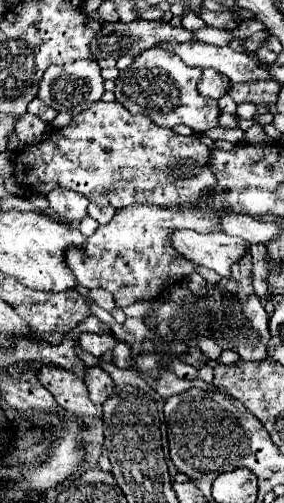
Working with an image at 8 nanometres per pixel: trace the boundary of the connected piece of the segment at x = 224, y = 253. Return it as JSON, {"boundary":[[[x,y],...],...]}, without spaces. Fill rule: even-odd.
{"boundary":[[[174,230],[170,240],[178,254],[194,264],[202,264],[218,272],[222,278],[230,278],[230,264],[238,260],[250,246],[248,242],[242,242],[242,238],[234,238],[222,232],[202,234],[194,230]]]}

